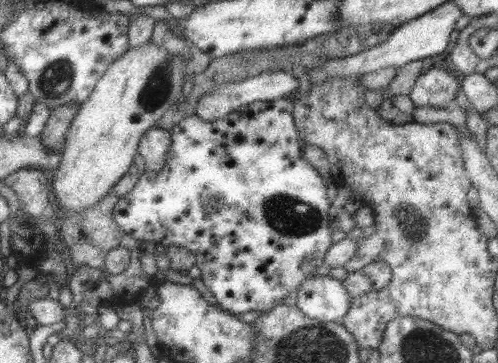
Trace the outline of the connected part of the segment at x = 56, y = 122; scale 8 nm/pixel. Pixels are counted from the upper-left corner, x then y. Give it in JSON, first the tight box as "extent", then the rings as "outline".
{"extent":[40,103,80,152],"outline":[[[70,103],[65,106],[58,106],[51,110],[44,128],[40,131],[40,142],[47,146],[49,150],[61,152],[66,131],[76,111],[80,108],[80,103]]]}

